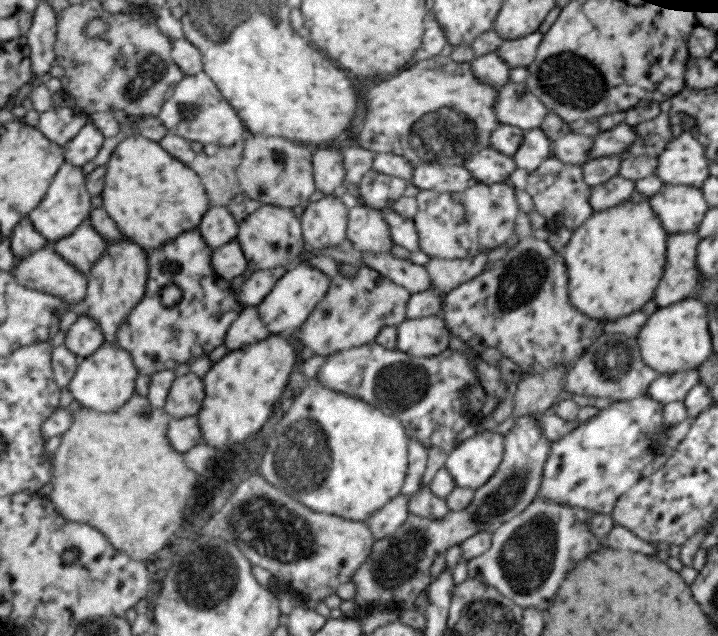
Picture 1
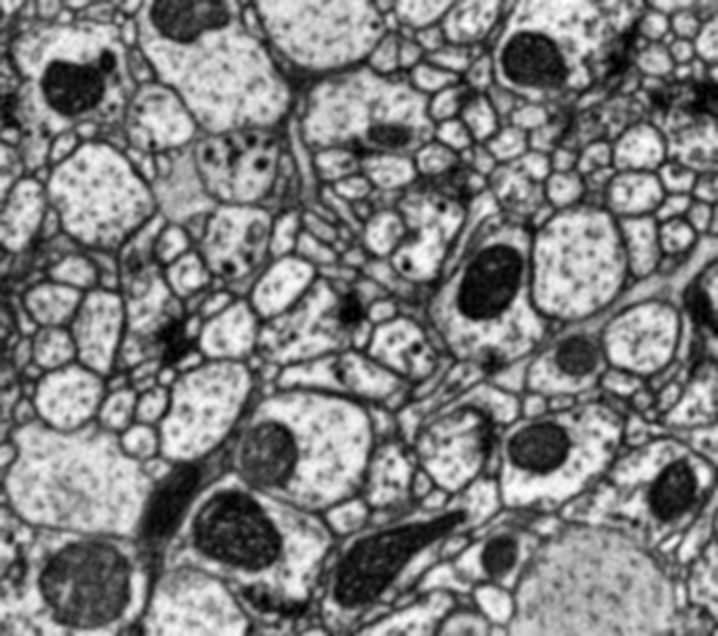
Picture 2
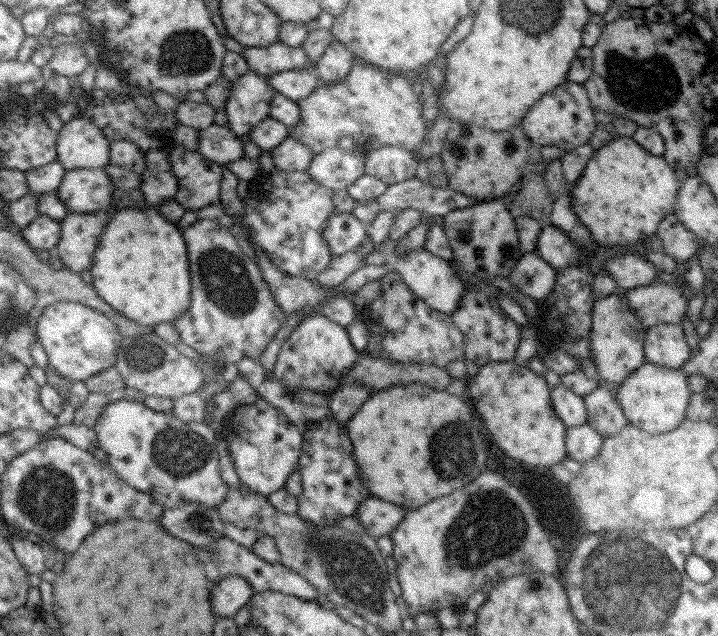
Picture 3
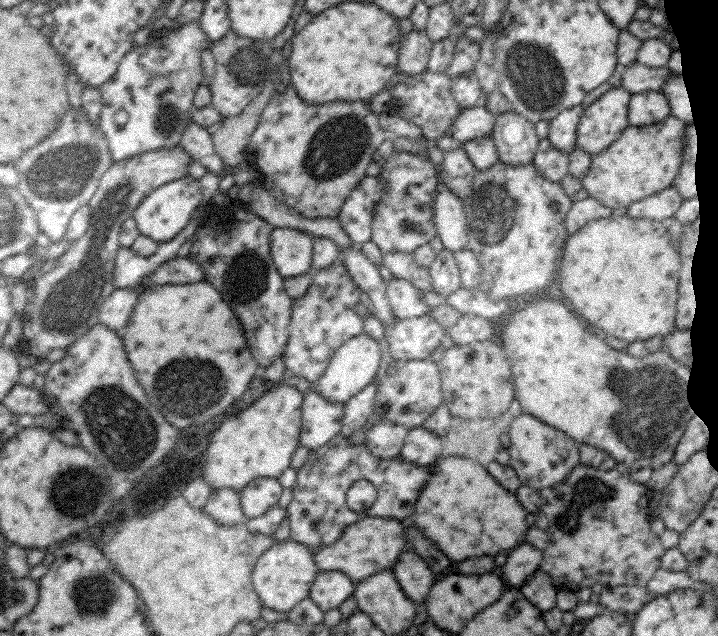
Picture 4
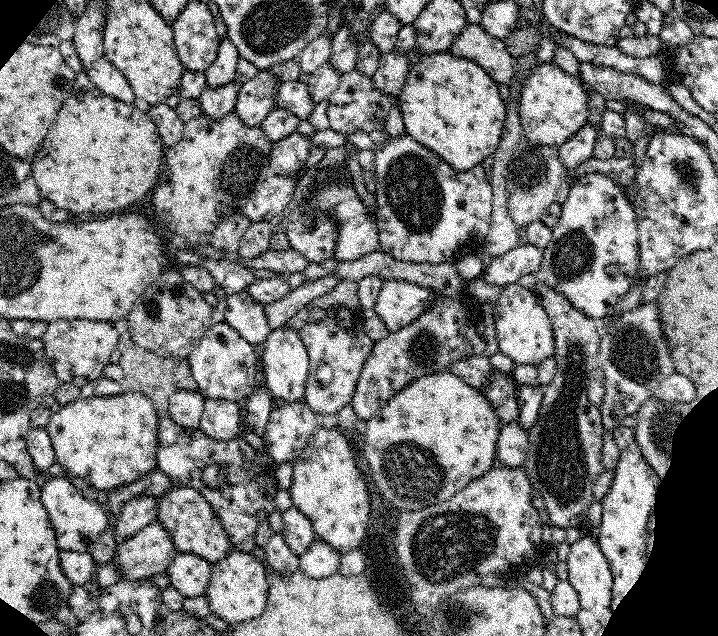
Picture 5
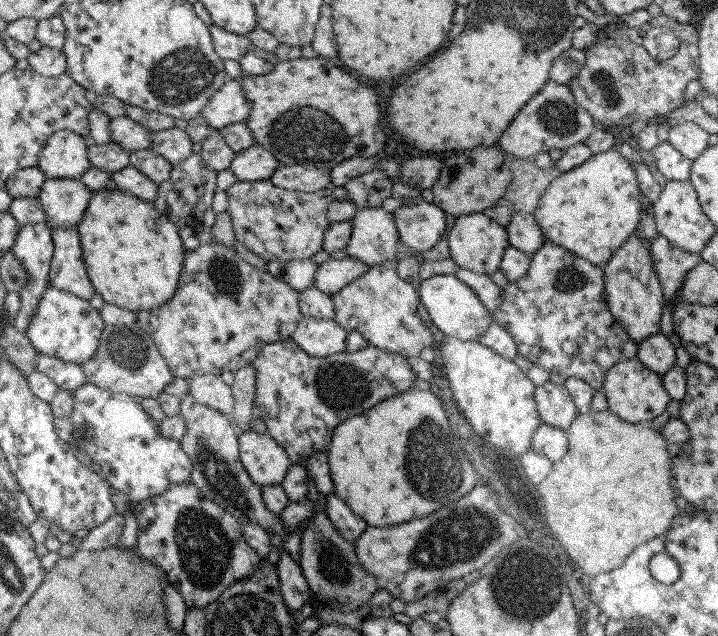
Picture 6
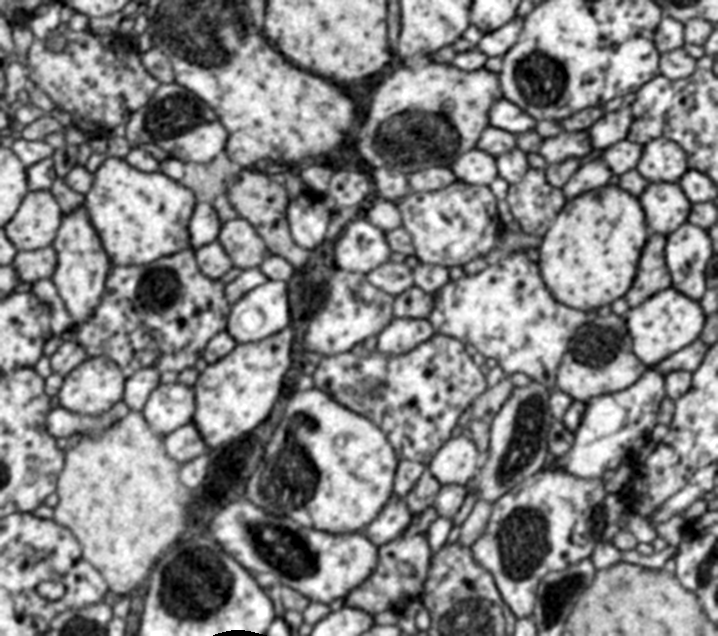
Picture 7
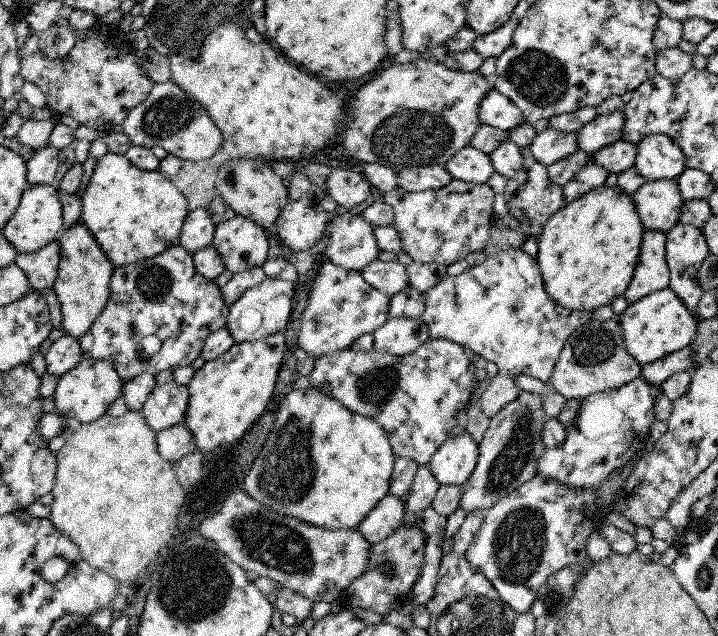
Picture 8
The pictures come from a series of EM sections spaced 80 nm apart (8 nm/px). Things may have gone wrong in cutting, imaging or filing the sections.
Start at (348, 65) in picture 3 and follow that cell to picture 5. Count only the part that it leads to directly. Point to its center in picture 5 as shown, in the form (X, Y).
(170, 129)

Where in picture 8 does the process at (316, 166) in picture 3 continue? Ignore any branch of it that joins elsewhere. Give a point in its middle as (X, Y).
(427, 178)

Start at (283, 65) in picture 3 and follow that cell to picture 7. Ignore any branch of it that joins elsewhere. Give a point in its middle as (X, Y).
(494, 44)

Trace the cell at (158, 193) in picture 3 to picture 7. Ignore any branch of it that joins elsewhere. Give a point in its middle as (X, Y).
(596, 174)

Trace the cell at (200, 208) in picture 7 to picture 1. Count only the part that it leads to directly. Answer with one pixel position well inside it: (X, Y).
(219, 227)

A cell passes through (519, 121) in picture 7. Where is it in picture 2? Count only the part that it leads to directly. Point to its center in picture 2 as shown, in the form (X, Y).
(445, 105)

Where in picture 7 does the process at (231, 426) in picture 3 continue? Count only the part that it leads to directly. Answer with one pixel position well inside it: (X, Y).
(457, 463)

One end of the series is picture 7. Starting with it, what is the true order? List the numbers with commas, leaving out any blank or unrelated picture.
7, 8, 6, 1, 4, 5, 2, 3

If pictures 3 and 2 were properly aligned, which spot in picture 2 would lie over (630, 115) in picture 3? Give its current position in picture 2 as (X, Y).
(87, 115)

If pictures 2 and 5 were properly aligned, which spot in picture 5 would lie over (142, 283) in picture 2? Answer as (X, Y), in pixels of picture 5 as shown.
(195, 465)

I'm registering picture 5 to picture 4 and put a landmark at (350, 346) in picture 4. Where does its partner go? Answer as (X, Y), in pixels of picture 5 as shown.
(298, 354)

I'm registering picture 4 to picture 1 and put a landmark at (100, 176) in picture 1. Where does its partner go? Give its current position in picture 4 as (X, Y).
(486, 555)

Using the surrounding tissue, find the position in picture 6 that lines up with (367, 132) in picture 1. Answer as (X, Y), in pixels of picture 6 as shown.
(385, 134)

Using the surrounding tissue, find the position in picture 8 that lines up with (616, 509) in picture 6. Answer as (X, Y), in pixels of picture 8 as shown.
(101, 509)

